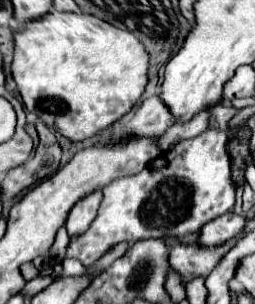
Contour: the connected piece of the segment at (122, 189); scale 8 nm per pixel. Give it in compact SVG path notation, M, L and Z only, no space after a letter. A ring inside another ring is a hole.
M206 130L192 140L180 142L174 150L164 152L162 156L166 158L152 160L142 172L112 180L104 188L98 216L82 236L70 238L64 258L76 258L88 268L114 248L114 244L142 238L182 238L208 224L214 216L226 214L234 206L236 194L230 180L226 138L228 134L222 130ZM178 154L190 154L192 158L178 162L174 158Z

